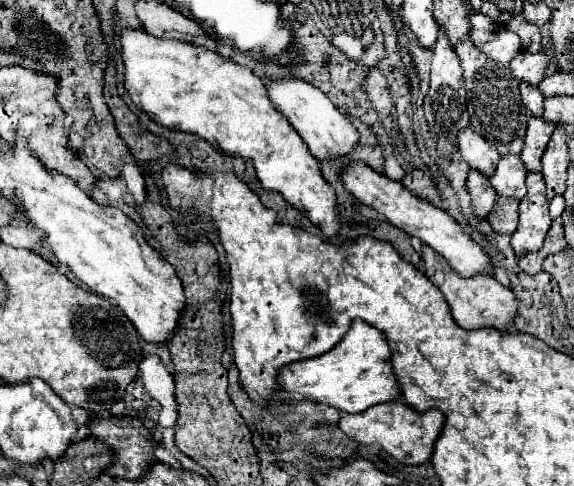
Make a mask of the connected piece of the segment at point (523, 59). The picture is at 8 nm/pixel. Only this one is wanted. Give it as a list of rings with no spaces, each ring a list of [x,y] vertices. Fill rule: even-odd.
[[[520,53],[512,63],[510,63],[510,71],[514,75],[514,79],[518,83],[530,83],[530,85],[538,85],[544,79],[544,71],[548,65],[550,57],[544,53]]]

